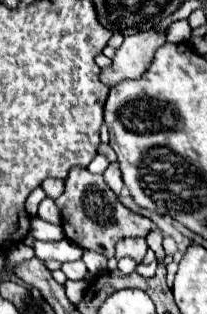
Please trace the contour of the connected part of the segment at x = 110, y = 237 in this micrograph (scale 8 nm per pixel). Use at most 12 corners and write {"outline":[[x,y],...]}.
{"outline":[[73,168],[55,200],[65,236],[111,258],[153,222],[103,176]]}

